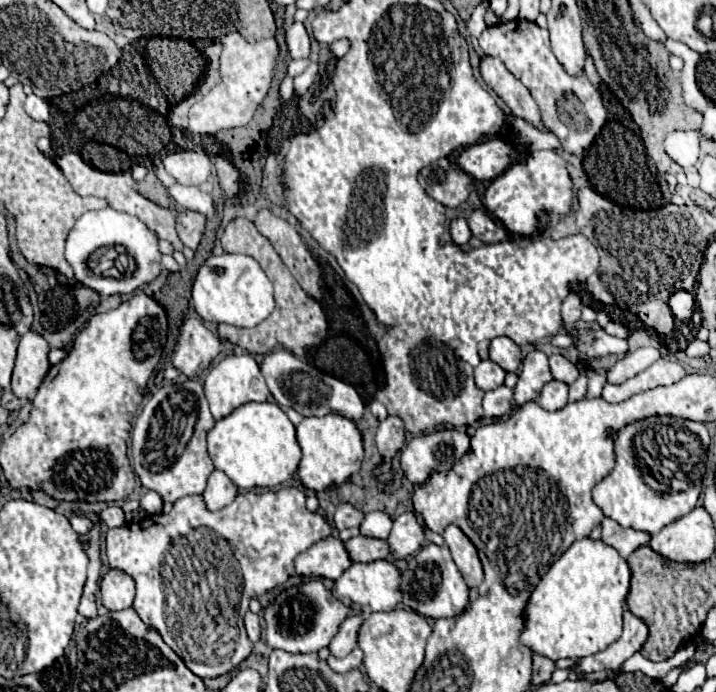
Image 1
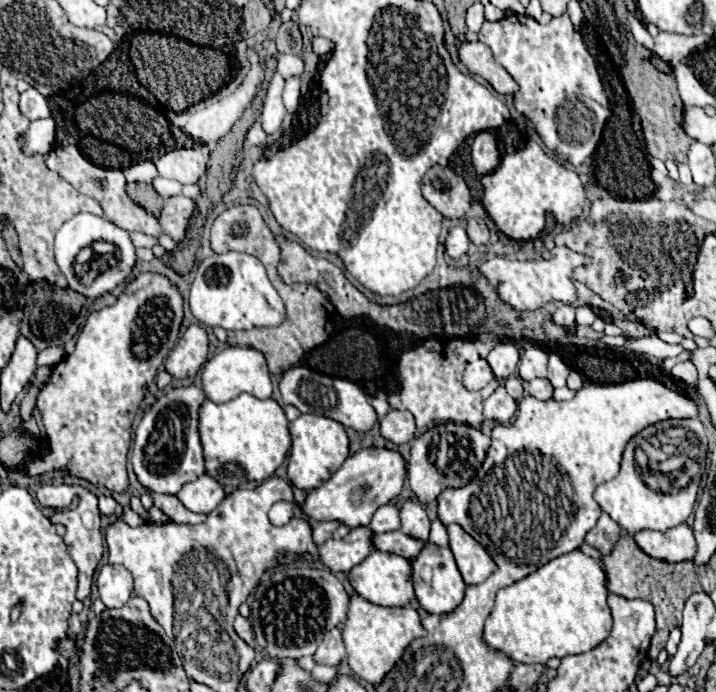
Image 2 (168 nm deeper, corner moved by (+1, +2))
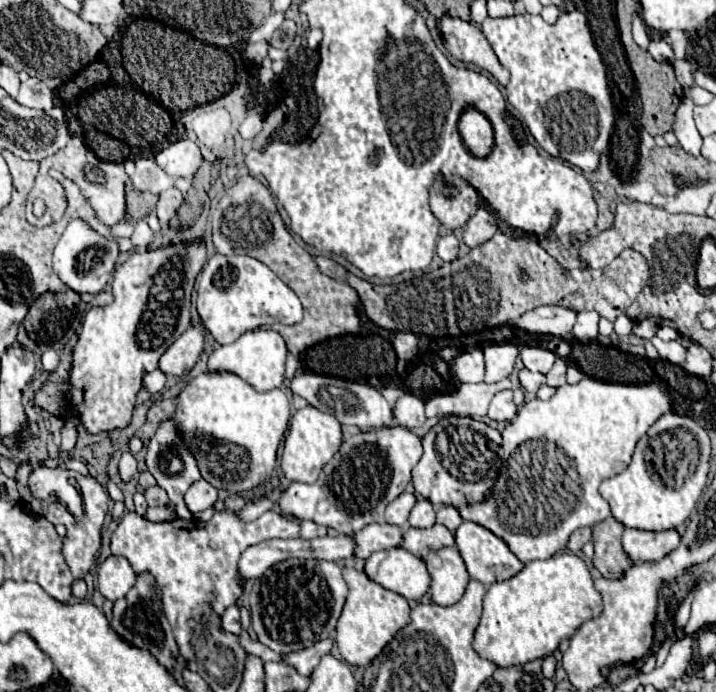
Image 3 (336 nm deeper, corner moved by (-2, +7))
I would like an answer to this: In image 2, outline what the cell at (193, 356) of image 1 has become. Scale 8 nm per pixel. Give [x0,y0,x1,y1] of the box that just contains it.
[166,325,208,379]

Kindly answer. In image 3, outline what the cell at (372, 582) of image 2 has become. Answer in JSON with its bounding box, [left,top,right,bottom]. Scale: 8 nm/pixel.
[365,548,431,600]

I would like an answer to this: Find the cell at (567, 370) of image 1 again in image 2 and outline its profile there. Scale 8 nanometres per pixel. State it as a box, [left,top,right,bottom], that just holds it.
[548,353,570,387]

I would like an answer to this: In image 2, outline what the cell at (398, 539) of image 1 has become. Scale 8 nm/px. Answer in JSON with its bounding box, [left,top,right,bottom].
[400,499,430,541]

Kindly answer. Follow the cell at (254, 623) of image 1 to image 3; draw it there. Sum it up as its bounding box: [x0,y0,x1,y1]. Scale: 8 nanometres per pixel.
[221,606,241,634]

